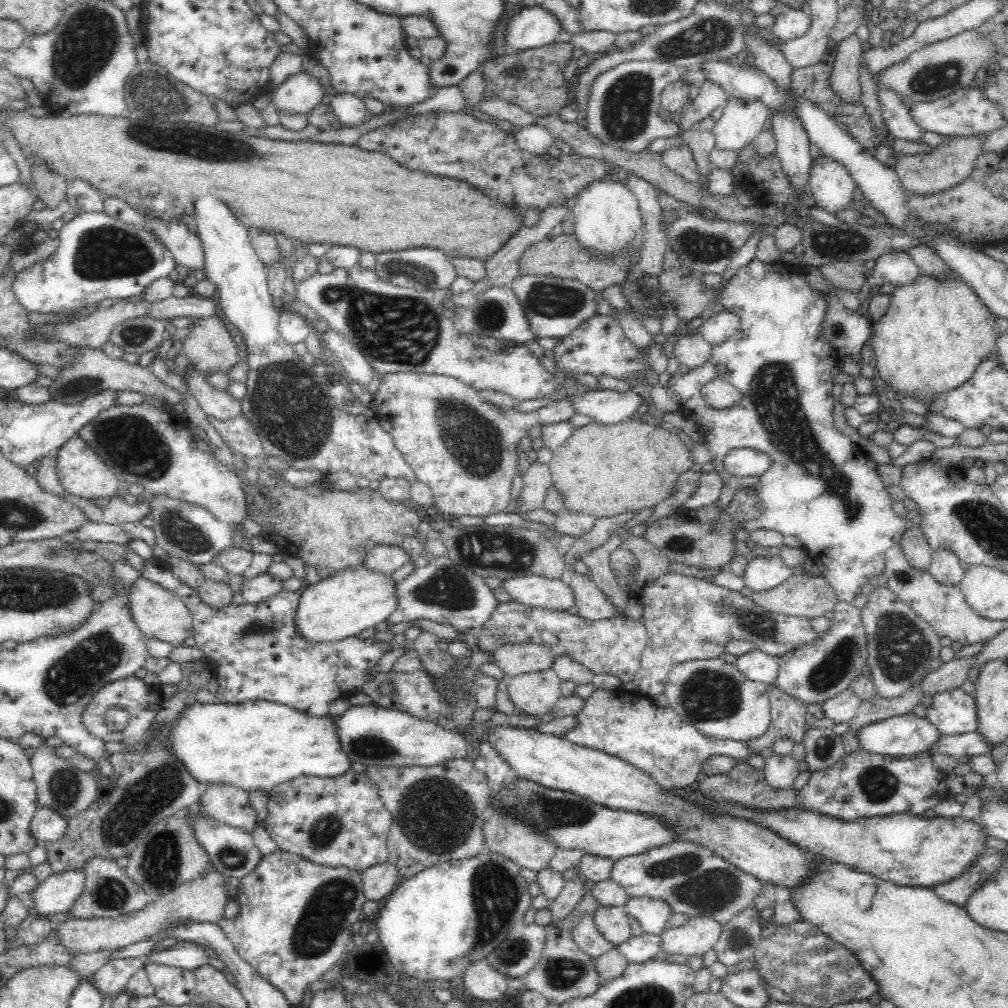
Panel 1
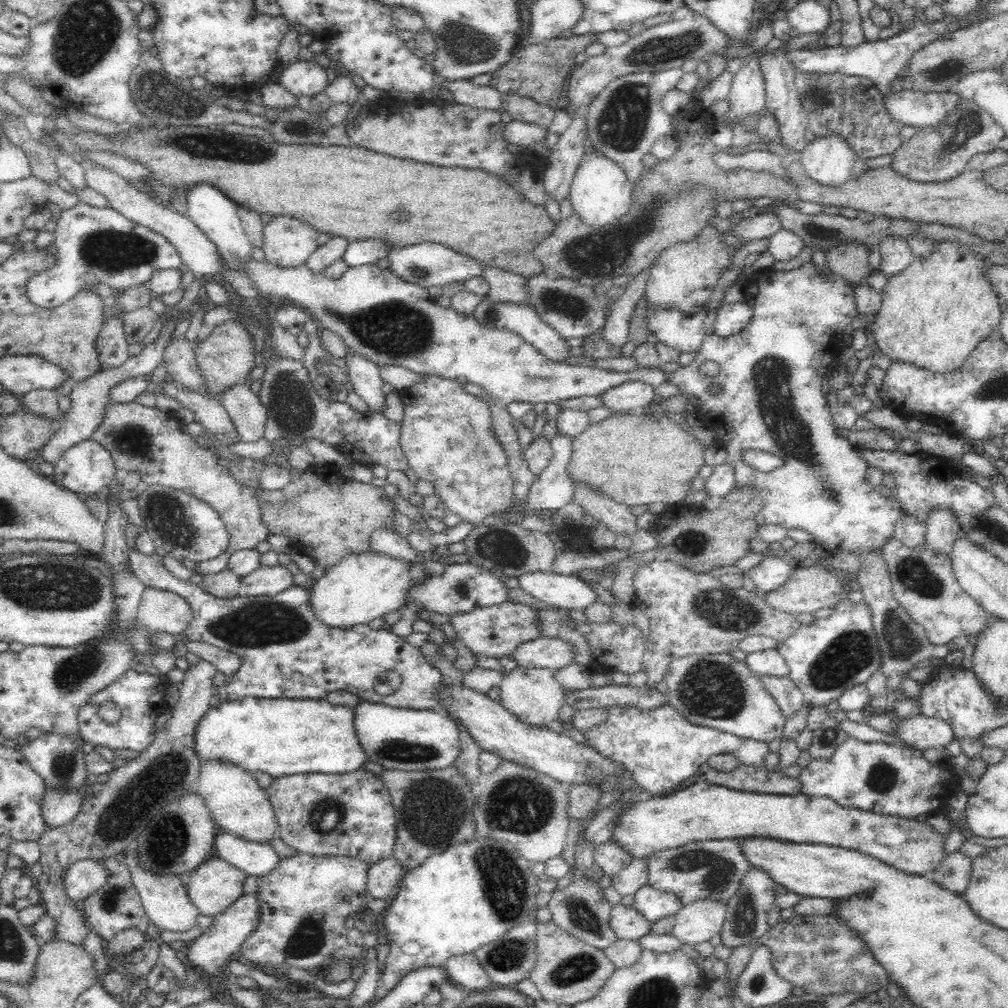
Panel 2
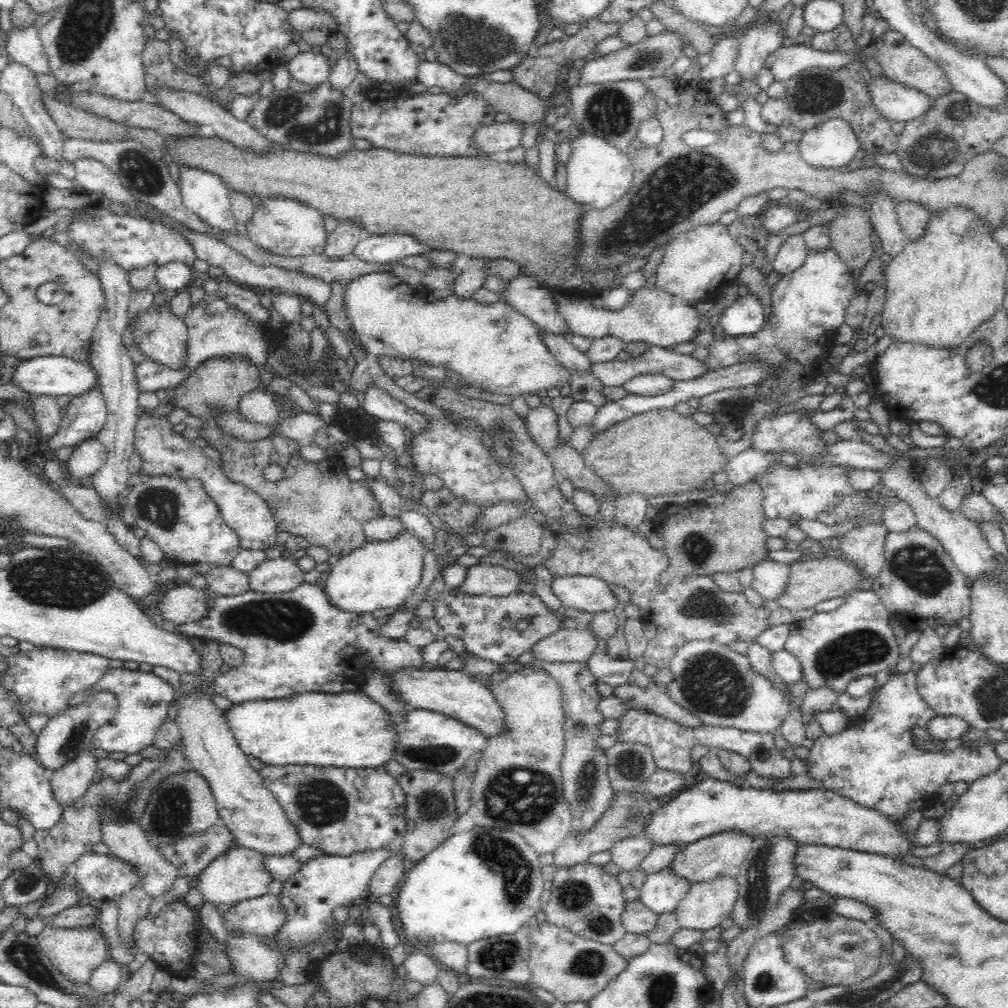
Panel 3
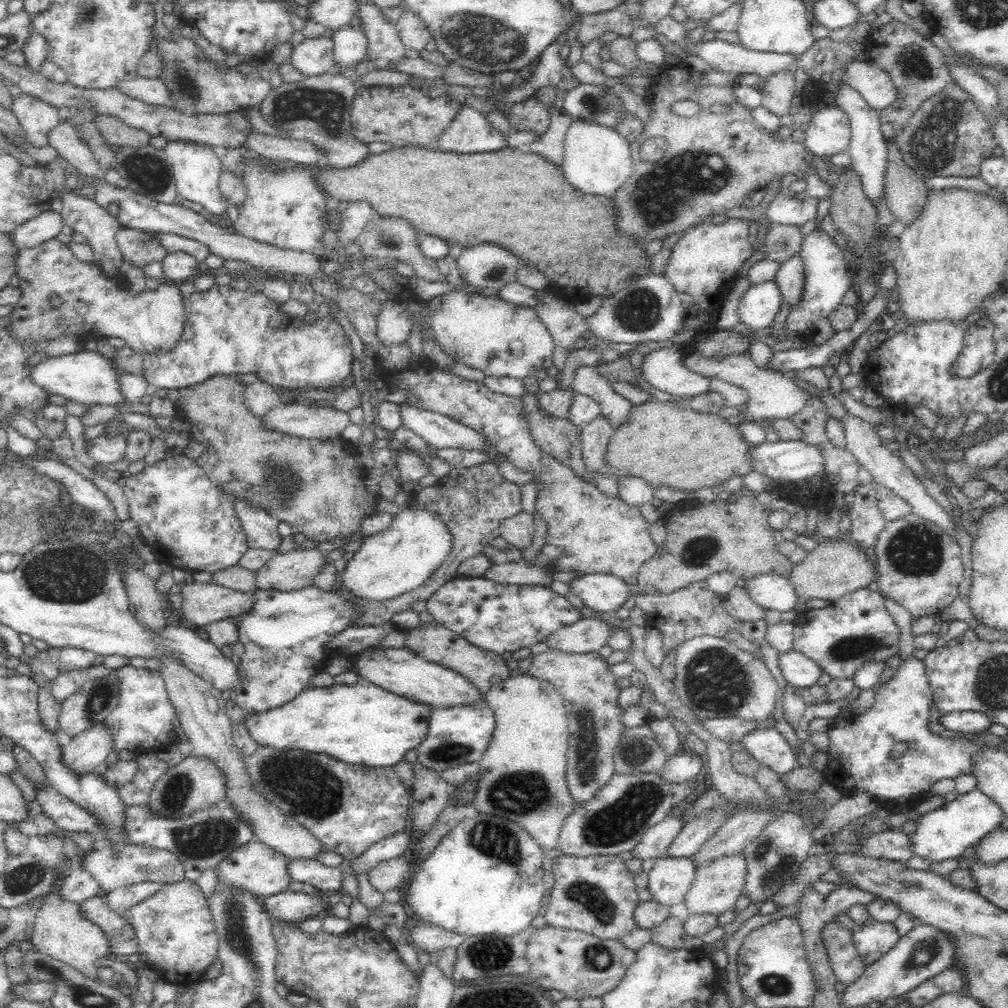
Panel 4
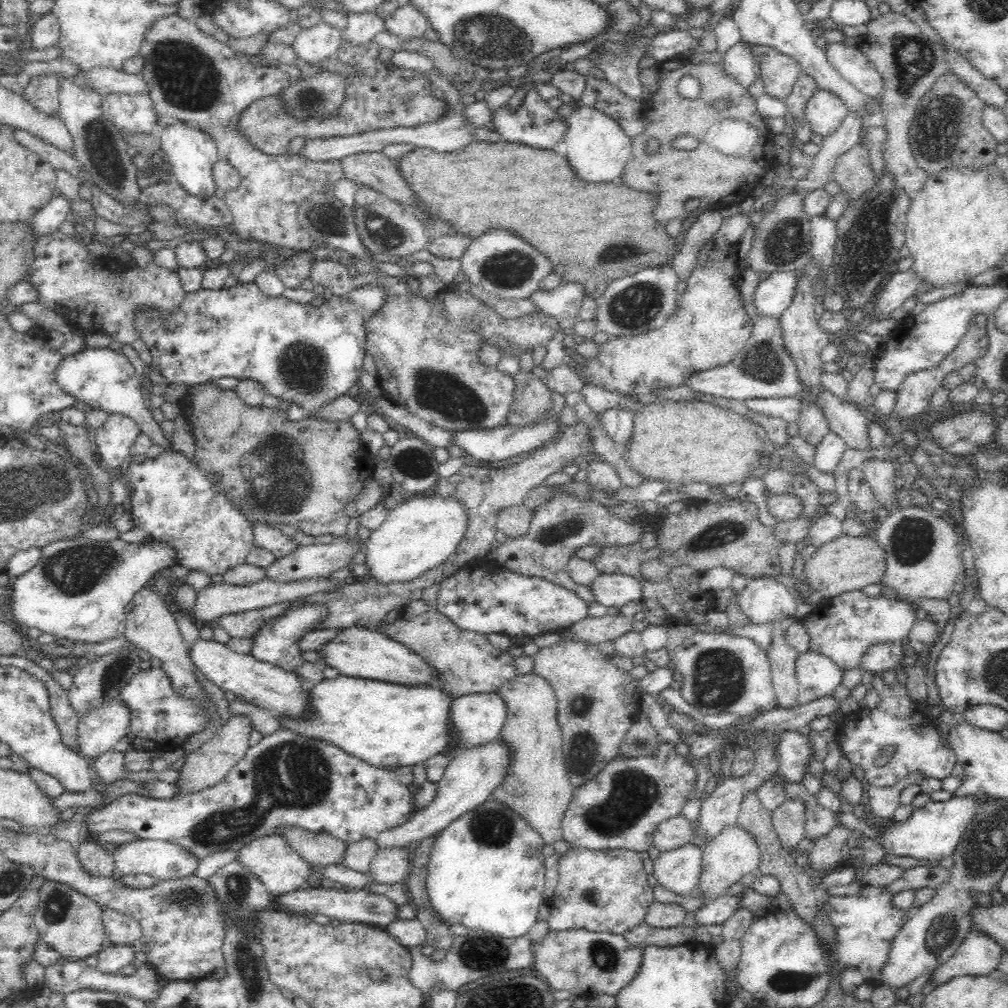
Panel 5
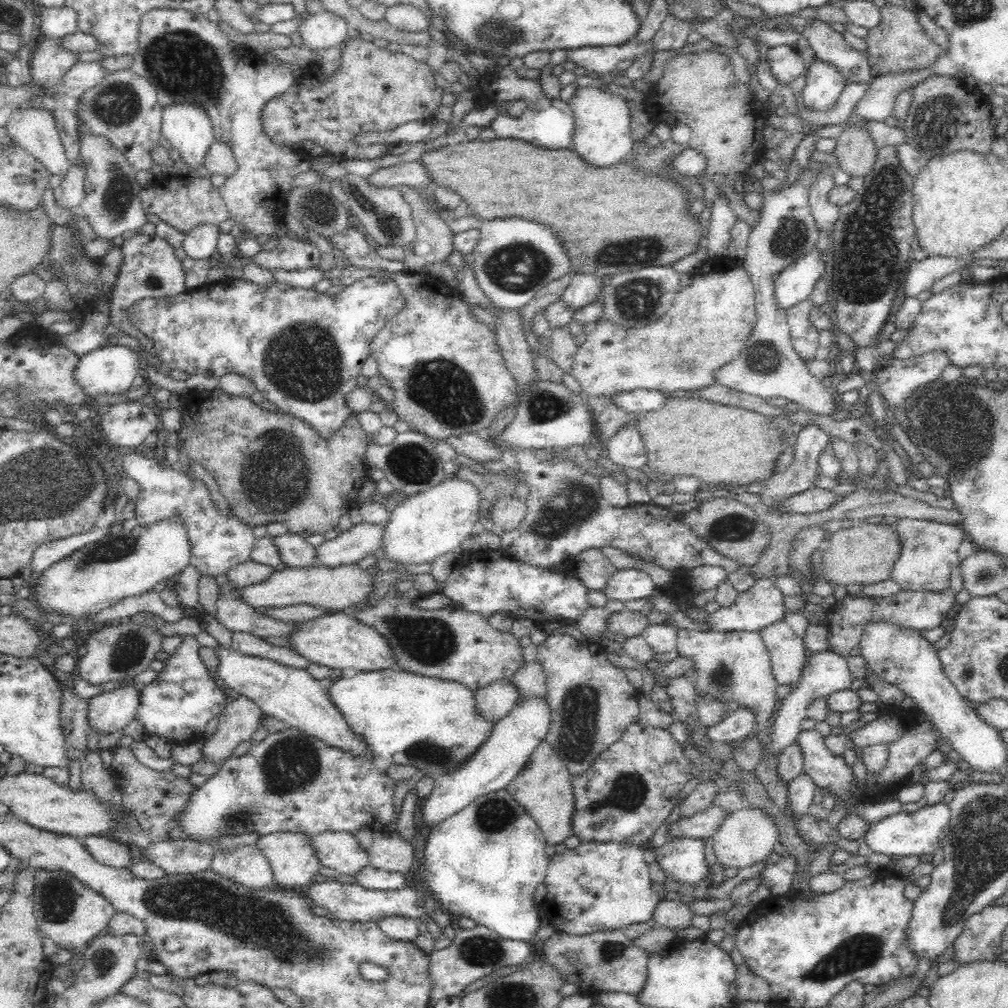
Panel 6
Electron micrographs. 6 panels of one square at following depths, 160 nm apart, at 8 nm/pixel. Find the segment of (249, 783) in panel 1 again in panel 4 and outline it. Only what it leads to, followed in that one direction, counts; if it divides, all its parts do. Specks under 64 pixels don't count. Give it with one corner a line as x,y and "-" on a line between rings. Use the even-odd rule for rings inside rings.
360,681
356,685
338,685
333,684
326,688
320,687
308,687
306,690
300,691
300,694
296,698
292,698
287,703
281,704
276,708
271,708
266,712
245,712
243,723
239,726
243,733
248,733
250,738
255,740
258,747
274,747
274,749
280,749
284,751
286,749
292,749
296,751
304,751
308,753
316,753
317,755
328,755
333,759
342,761
346,764
364,764
369,767
391,767
400,762
404,758
404,754
420,744
421,740
424,740
428,733
428,716
430,716
431,708
426,704
414,703
414,701
408,700
404,697
400,697
388,690
384,690
379,686
372,683
364,683

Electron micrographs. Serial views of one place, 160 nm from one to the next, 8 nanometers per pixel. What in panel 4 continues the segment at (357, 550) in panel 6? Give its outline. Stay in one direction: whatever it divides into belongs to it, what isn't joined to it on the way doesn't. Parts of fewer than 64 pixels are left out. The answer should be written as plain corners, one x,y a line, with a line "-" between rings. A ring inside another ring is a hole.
292,549
288,552
274,553
268,562
265,562
255,571
255,584
261,590
276,590
293,592
312,585
314,577
324,566
323,553
316,549

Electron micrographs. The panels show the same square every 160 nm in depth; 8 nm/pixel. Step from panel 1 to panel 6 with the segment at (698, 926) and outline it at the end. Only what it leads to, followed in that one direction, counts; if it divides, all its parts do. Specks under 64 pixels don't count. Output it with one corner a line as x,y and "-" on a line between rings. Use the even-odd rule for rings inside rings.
746,805
738,812
727,815
727,819
711,839
718,866
724,870
726,868
739,870
764,861
773,854
774,844
778,842
778,831
774,822
760,808

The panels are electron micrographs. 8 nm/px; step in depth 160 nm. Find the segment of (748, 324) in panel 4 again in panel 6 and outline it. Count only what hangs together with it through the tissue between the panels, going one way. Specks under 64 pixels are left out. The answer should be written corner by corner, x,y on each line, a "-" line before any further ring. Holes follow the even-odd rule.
817,250
794,260
774,280
774,297
782,308
790,308
808,299
816,280
822,276
824,261

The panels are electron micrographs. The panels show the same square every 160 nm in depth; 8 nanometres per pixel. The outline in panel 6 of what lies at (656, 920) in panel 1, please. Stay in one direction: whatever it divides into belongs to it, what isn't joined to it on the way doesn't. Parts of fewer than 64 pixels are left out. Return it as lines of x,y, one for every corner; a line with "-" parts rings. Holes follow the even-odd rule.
676,837
653,852
666,880
694,886
708,876
703,839

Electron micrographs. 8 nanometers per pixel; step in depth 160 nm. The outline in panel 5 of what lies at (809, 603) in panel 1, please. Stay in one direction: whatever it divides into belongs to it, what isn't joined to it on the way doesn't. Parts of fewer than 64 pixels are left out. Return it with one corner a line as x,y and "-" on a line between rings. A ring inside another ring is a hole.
841,535
838,539
820,545
806,560
803,573
814,594
830,600
844,592
862,590
872,583
881,583
885,568
884,549
874,538

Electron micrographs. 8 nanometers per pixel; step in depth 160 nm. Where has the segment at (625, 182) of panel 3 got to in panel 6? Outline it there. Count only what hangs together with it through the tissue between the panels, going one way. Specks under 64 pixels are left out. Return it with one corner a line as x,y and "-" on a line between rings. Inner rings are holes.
590,86
577,89
568,106
575,119
574,136
569,148
600,168
622,163
634,144
630,131
631,118
622,95
617,96
610,91
602,91
600,87

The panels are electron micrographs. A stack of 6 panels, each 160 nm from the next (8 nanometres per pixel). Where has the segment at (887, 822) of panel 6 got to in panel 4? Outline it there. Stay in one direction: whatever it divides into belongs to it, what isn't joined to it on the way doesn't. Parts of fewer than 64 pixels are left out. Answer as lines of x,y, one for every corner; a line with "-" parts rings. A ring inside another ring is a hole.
975,787
970,792
960,793
955,800
945,802
942,806
921,815
916,833
909,835
909,839
915,854
922,858
930,858
932,862
940,862
948,858
958,859
966,848
978,843
983,836
994,832
994,829
1000,828
1004,819
1004,811
1000,805

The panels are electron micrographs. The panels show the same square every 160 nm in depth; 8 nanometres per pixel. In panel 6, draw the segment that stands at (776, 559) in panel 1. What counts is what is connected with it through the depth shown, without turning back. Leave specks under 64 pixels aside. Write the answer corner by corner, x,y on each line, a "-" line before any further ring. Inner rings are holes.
768,577
756,578
750,589
739,592
736,602
729,607
716,607
710,610
707,623
718,632
761,631
775,622
784,620
784,598
784,594

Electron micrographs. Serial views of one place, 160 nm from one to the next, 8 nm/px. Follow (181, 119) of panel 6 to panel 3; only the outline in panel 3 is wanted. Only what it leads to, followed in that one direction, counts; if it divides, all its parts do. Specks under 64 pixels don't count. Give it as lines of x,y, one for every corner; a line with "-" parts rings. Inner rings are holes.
182,165
179,189
189,212
198,215
208,227
222,235
238,233
229,190
218,175

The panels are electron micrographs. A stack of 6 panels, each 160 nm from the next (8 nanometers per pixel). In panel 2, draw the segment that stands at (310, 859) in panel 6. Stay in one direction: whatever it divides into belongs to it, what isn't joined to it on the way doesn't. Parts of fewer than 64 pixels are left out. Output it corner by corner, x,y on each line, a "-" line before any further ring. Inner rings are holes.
212,855
187,875
184,887
186,887
188,899
196,906
199,914
214,918
244,894
246,877
246,873
234,868
220,857

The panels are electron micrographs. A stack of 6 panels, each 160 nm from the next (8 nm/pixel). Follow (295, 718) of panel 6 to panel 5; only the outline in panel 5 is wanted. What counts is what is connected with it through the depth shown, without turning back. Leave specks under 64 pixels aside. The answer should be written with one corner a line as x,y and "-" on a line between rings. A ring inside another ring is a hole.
198,639
189,647
189,657
195,669
223,691
229,690
238,697
260,708
274,708
285,716
304,716
308,708
308,685
296,673
284,671
276,665
262,662
248,654
238,654
225,643

